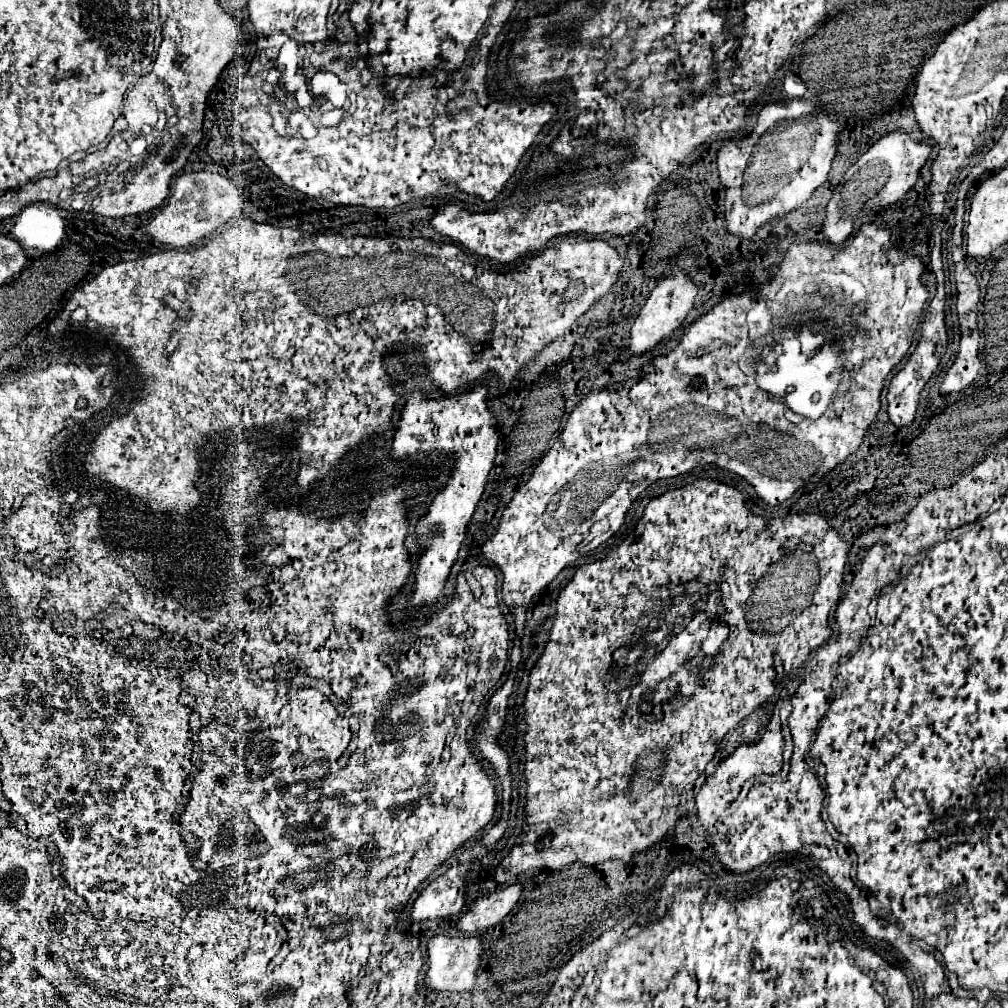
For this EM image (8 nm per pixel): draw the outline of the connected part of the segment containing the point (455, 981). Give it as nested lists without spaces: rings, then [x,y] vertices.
[[[436,935],[428,939],[428,971],[424,985],[432,991],[444,993],[462,993],[472,991],[476,983],[476,971],[480,967],[482,941],[480,937],[444,937]]]

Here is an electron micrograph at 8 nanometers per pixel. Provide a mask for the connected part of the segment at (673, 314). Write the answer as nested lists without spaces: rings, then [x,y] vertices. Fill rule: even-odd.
[[[674,267],[674,271],[654,287],[654,291],[646,299],[644,307],[640,309],[640,313],[632,325],[632,331],[630,331],[628,353],[632,357],[640,357],[640,355],[648,353],[650,349],[654,349],[664,337],[672,335],[672,331],[682,325],[688,311],[692,309],[694,297],[696,297],[696,287],[692,285],[692,281],[686,277],[686,273],[682,269]]]

